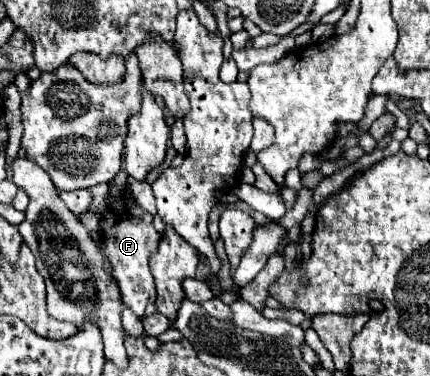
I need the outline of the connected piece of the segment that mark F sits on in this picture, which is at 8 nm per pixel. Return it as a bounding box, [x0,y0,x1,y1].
[89,184,161,318]

